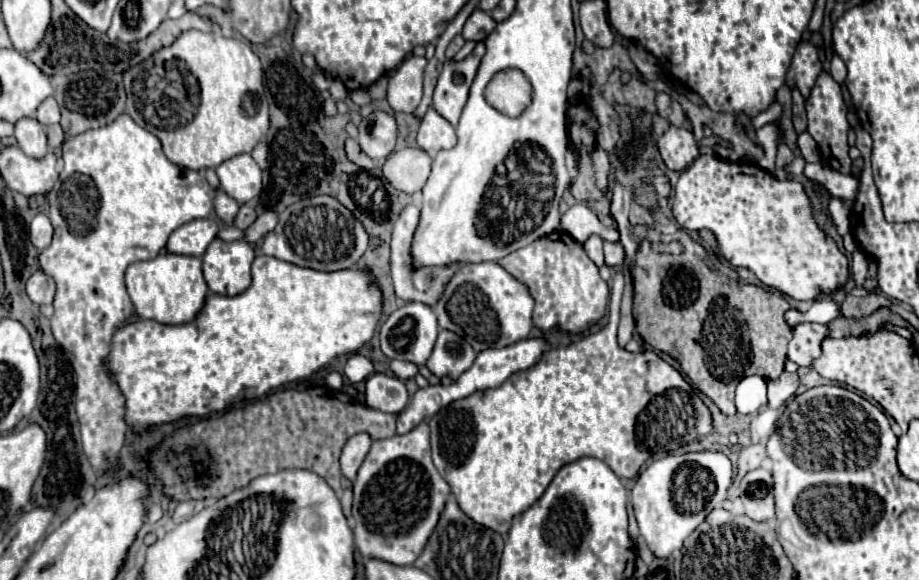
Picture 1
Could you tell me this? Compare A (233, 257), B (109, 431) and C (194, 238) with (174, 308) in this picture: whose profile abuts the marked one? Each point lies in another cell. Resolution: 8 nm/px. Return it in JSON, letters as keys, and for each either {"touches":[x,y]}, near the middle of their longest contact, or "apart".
{"A":{"touches":[203,275]},"B":{"touches":[124,280]},"C":{"touches":[182,254]}}

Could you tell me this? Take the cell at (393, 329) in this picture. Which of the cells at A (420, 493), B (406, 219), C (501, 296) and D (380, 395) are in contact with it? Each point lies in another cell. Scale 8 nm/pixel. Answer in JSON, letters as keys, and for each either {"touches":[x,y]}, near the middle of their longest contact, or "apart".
{"A":"apart","B":{"touches":[419,301]},"C":{"touches":[436,316]},"D":"apart"}

